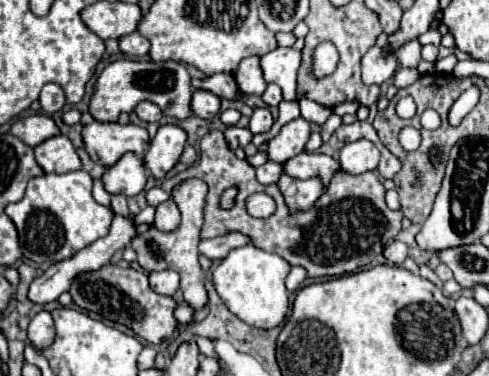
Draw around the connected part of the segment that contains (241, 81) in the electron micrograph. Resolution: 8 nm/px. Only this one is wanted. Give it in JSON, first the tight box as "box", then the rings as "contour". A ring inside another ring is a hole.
{"box":[235,57,267,95],"contour":[[[247,57],[239,63],[239,69],[235,73],[237,85],[241,89],[241,93],[251,93],[251,95],[263,95],[267,83],[261,75],[261,65],[259,65],[259,57]]]}

